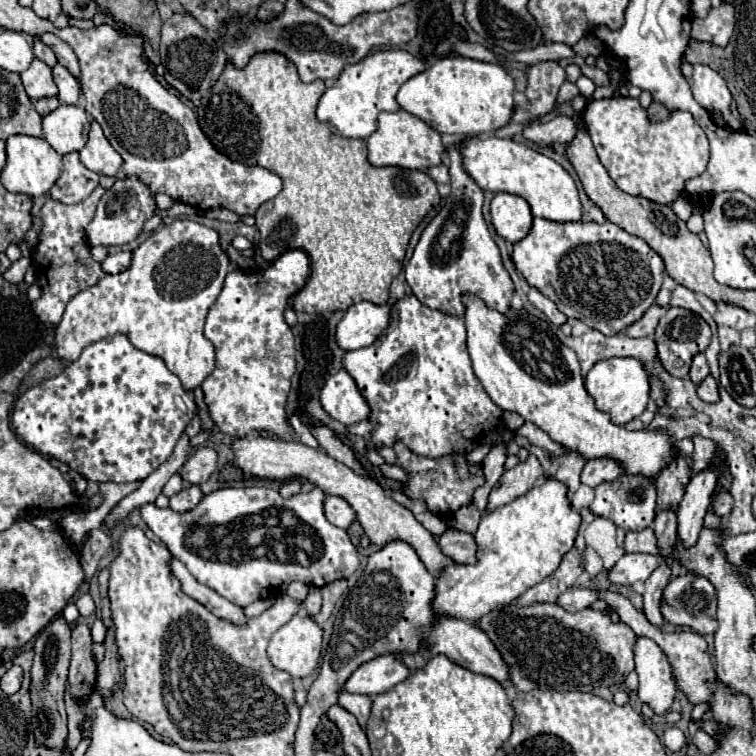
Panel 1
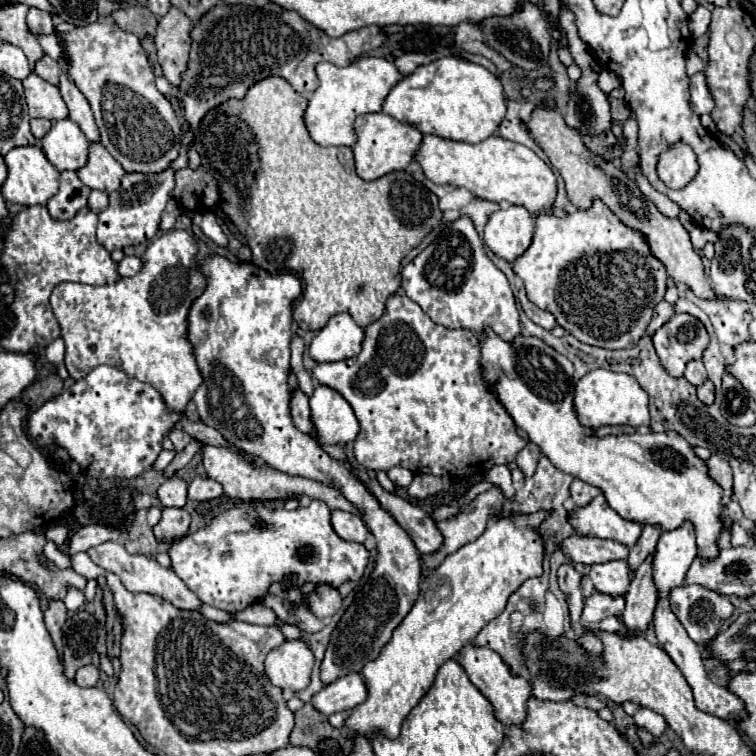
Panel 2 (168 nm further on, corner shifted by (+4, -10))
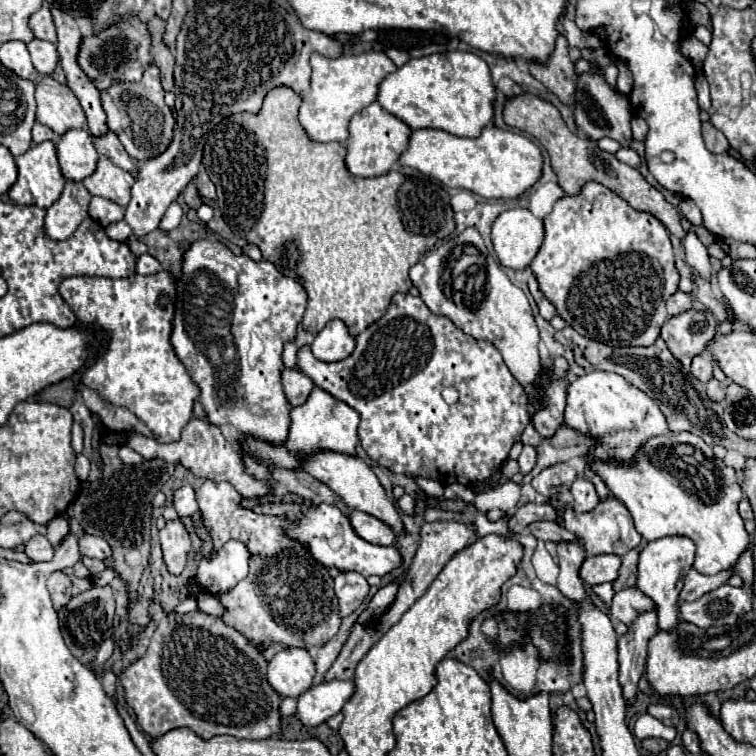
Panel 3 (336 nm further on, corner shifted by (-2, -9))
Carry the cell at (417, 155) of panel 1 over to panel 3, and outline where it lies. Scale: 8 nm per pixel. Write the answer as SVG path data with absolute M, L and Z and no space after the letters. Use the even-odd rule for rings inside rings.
M376 101L356 115L352 115L348 125L348 143L346 143L346 169L356 177L378 177L390 171L390 167L398 161L402 151L408 147L410 127L398 117L384 111Z

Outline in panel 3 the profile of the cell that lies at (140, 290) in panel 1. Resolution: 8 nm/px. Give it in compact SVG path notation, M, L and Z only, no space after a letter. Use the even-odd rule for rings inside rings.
M158 273L158 275L148 275L148 277L144 277L144 275L134 275L134 277L126 277L126 279L70 277L70 279L66 279L66 281L60 285L60 295L66 299L66 303L70 303L72 311L76 313L76 317L78 317L78 321L80 321L82 325L98 327L100 331L108 331L108 333L106 333L106 343L104 343L102 351L100 351L98 357L84 369L84 373L82 373L82 383L84 383L88 389L94 389L94 391L96 391L102 399L106 399L108 403L112 403L112 405L116 405L116 407L126 407L126 409L130 409L140 421L144 421L144 423L148 425L148 429L154 433L154 439L156 439L158 443L172 443L172 441L178 441L178 439L180 439L182 427L192 419L192 403L194 403L194 401L198 399L198 395L200 395L198 385L190 379L190 375L188 375L184 363L176 357L176 353L174 353L174 349L172 349L172 345L170 345L170 331L172 331L170 319L172 319L172 315L174 315L174 303L172 303L172 301L174 301L174 283L176 283L176 281L170 277L170 273Z

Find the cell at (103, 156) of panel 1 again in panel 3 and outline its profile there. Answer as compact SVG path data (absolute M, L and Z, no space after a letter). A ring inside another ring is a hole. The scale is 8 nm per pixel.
M102 155L96 171L82 183L92 195L110 199L120 207L126 207L130 201L130 189L134 185L134 177L128 171L120 169L118 165L110 163L110 159Z

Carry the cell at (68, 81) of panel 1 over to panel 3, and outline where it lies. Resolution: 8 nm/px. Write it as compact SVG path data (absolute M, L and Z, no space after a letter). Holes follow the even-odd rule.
M32 39L30 43L26 43L28 51L30 51L30 57L32 57L32 63L34 63L34 69L38 73L44 73L44 75L50 75L58 63L58 51L56 51L56 45L54 43L48 43L48 41L42 41L42 39Z

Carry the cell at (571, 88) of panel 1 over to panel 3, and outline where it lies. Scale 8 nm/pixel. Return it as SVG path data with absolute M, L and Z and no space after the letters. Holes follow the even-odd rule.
M520 93L516 97L510 97L504 105L504 121L510 125L510 127L516 127L528 135L534 135L542 147L548 151L550 155L550 163L552 163L552 169L558 177L558 185L564 189L566 195L576 195L582 185L586 181L596 181L596 183L602 183L604 187L612 189L614 193L618 193L622 199L626 199L634 209L638 211L646 211L646 213L652 213L656 219L660 219L666 229L676 235L678 239L682 239L684 235L684 229L680 225L680 217L678 217L678 209L674 205L670 205L664 195L654 189L638 169L626 165L626 163L620 163L612 153L606 153L606 151L600 151L596 141L588 139L588 137L580 137L576 133L572 133L566 123L562 121L558 109L532 95L532 93Z

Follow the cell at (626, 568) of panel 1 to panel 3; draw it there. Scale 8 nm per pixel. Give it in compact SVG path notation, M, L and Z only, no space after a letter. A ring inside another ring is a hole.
M594 555L586 557L580 567L580 577L586 585L598 585L614 581L618 577L620 557L618 555Z

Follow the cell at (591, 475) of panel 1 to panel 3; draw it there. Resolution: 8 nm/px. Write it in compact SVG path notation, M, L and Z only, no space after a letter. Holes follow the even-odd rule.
M576 479L572 485L570 485L570 493L572 493L572 509L576 513L586 513L586 511L592 511L600 499L594 491L594 485L588 481L588 479Z

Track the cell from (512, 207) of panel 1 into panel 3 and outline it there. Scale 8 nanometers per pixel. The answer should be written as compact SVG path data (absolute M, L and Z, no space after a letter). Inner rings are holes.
M508 209L492 225L494 251L504 267L528 269L544 237L544 225L528 209Z

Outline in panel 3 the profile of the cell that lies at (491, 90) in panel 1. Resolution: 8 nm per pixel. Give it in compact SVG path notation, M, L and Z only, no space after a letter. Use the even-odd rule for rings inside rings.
M444 51L406 61L378 85L376 101L410 129L442 129L458 137L478 137L492 117L494 83L488 65L470 51Z

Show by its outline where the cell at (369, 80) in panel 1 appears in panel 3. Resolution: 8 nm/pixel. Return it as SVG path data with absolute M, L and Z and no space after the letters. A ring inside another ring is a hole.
M376 51L344 53L334 59L312 53L310 67L312 67L310 89L302 95L298 119L306 135L312 141L320 141L320 143L328 143L328 141L346 143L350 115L374 103L378 95L378 83L386 75L396 71L396 65L384 53L376 53Z

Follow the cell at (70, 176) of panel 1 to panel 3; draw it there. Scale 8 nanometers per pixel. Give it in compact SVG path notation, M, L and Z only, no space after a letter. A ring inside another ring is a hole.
M66 181L60 199L46 211L44 233L54 241L68 239L88 217L90 193L80 181Z

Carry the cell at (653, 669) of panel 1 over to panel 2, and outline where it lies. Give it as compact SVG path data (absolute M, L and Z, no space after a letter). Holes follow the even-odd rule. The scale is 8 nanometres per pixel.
M640 706L638 712L634 714L634 722L636 722L638 728L646 728L652 736L660 736L664 732L664 728L666 728L664 716L650 710L650 708L644 708L644 706Z

